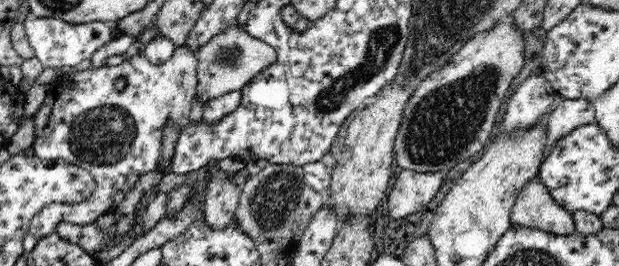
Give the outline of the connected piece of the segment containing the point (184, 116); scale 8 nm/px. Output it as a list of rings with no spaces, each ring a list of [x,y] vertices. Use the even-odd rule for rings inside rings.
[[[184,46],[177,47],[172,55],[172,58],[169,61],[164,62],[160,66],[154,66],[144,55],[134,55],[131,58],[124,59],[121,64],[118,66],[101,66],[98,68],[83,70],[83,71],[68,71],[62,75],[62,77],[52,85],[47,88],[47,96],[44,100],[44,103],[40,106],[40,109],[33,116],[34,120],[34,129],[35,136],[33,138],[32,148],[34,150],[34,156],[42,160],[54,160],[54,159],[64,159],[64,161],[74,164],[76,166],[82,167],[82,169],[88,170],[90,174],[94,177],[96,181],[96,188],[92,193],[92,196],[84,202],[79,202],[76,204],[68,205],[66,203],[52,203],[48,206],[45,206],[36,216],[32,216],[31,226],[29,232],[36,237],[36,239],[42,239],[45,235],[55,233],[56,228],[60,222],[68,222],[74,225],[85,226],[89,223],[94,223],[98,216],[102,216],[108,212],[113,211],[116,205],[119,202],[124,200],[126,192],[134,188],[134,184],[138,182],[138,178],[142,174],[148,172],[155,172],[159,168],[159,163],[161,162],[161,146],[163,139],[163,131],[167,126],[169,121],[176,121],[176,125],[180,127],[180,132],[184,129],[184,126],[187,126],[187,123],[190,121],[190,106],[194,95],[197,94],[197,57],[196,52],[191,51],[189,48]],[[119,78],[125,79],[125,88],[122,91],[118,91],[115,86],[115,82]]]

